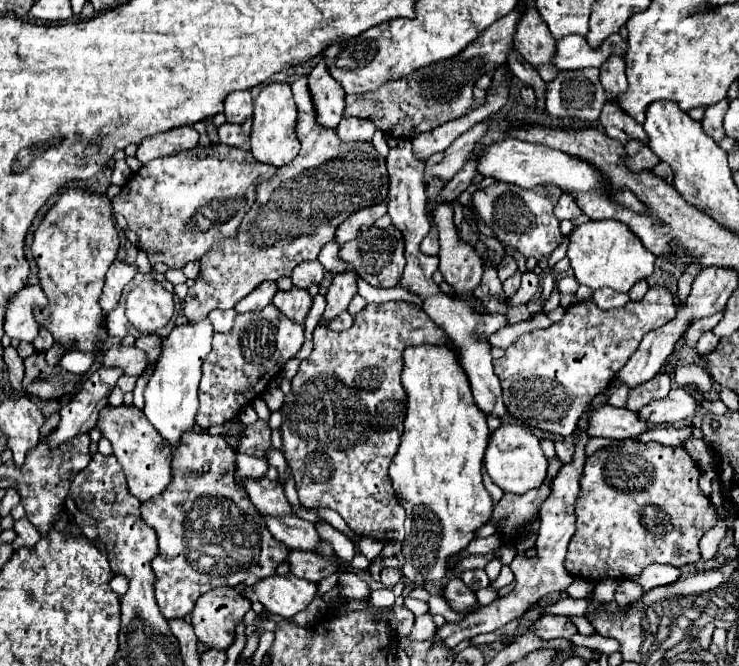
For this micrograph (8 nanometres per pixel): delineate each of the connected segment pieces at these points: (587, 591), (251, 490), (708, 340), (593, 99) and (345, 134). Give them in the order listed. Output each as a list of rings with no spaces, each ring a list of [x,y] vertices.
[[[574,579],[574,583],[566,589],[566,593],[574,599],[580,599],[580,597],[590,597],[592,589],[594,589],[594,583],[590,583],[586,579]]]
[[[266,477],[260,479],[248,479],[244,481],[244,489],[252,501],[252,505],[262,513],[270,517],[284,517],[294,515],[292,505],[288,503],[284,495],[284,487],[278,481],[266,481]]]
[[[706,331],[706,333],[698,339],[696,349],[698,349],[698,353],[710,353],[710,351],[714,349],[714,345],[718,345],[718,337],[716,337],[712,331]]]
[[[580,69],[580,71],[560,71],[558,77],[548,83],[546,93],[546,109],[552,119],[582,119],[582,121],[596,121],[608,95],[598,79],[598,69]]]
[[[344,117],[336,129],[342,141],[362,141],[362,139],[372,139],[376,125],[364,117]]]

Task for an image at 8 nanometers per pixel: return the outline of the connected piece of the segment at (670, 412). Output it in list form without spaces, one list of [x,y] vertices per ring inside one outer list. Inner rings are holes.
[[[678,387],[678,389],[672,389],[666,399],[662,399],[658,403],[654,401],[654,405],[646,405],[646,409],[640,409],[638,415],[642,419],[646,419],[646,423],[650,423],[650,425],[656,425],[656,423],[670,425],[670,423],[692,417],[698,407],[700,405],[698,405],[696,395],[688,389]]]

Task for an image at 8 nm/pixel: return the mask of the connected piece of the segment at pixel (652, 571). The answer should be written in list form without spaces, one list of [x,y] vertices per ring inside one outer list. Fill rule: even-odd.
[[[652,563],[644,569],[644,573],[640,573],[638,577],[634,577],[632,581],[636,581],[644,591],[650,591],[658,585],[666,585],[666,583],[674,583],[680,577],[680,569],[670,567],[670,565],[660,565],[660,563]]]

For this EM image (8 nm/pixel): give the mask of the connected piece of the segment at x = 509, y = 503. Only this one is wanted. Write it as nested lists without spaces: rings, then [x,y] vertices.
[[[558,457],[548,459],[548,477],[538,489],[530,489],[524,495],[504,493],[502,499],[494,505],[494,513],[490,523],[496,525],[496,535],[500,535],[502,543],[516,543],[516,537],[524,535],[524,527],[538,517],[540,505],[552,493],[552,479],[560,471],[562,461]]]

